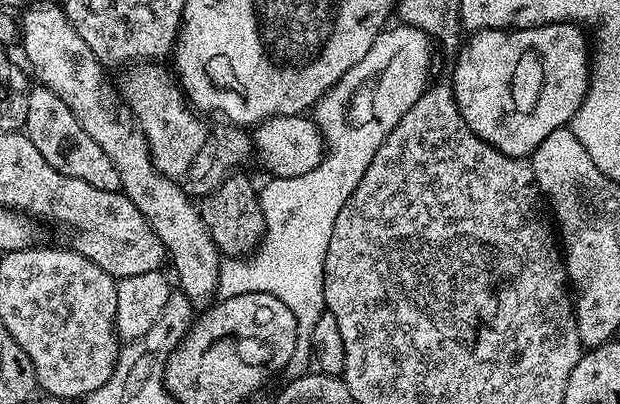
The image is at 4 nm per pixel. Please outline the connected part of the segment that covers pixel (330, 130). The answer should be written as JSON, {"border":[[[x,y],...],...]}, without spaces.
{"border":[[[382,30],[377,39],[371,44],[369,51],[362,60],[361,66],[355,64],[353,74],[345,74],[340,80],[317,101],[315,121],[325,138],[325,158],[311,172],[303,172],[303,176],[294,178],[268,179],[265,187],[260,187],[259,197],[265,233],[260,245],[248,256],[226,257],[219,268],[216,293],[221,298],[230,298],[246,292],[263,292],[283,300],[287,308],[297,320],[297,347],[291,356],[287,367],[290,379],[299,378],[311,366],[311,351],[313,348],[312,332],[315,324],[319,324],[319,316],[326,313],[325,308],[325,257],[327,244],[331,244],[331,232],[335,224],[335,216],[343,212],[343,204],[359,188],[359,180],[363,180],[363,172],[367,172],[367,164],[375,160],[375,152],[387,140],[387,136],[399,124],[399,120],[419,100],[419,96],[430,85],[429,70],[397,70],[393,66],[393,37],[389,31]]]}

